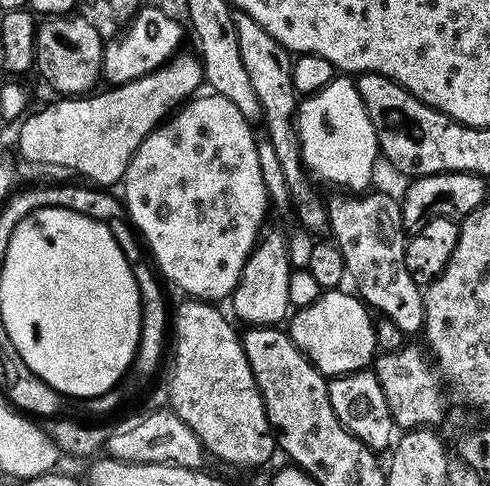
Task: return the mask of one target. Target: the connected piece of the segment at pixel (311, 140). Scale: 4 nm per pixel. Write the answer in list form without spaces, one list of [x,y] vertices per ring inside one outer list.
[[[333,76],[326,87],[305,96],[299,102],[294,120],[304,163],[313,178],[321,177],[348,191],[364,191],[371,186],[368,184],[378,162],[376,132],[351,76]]]

